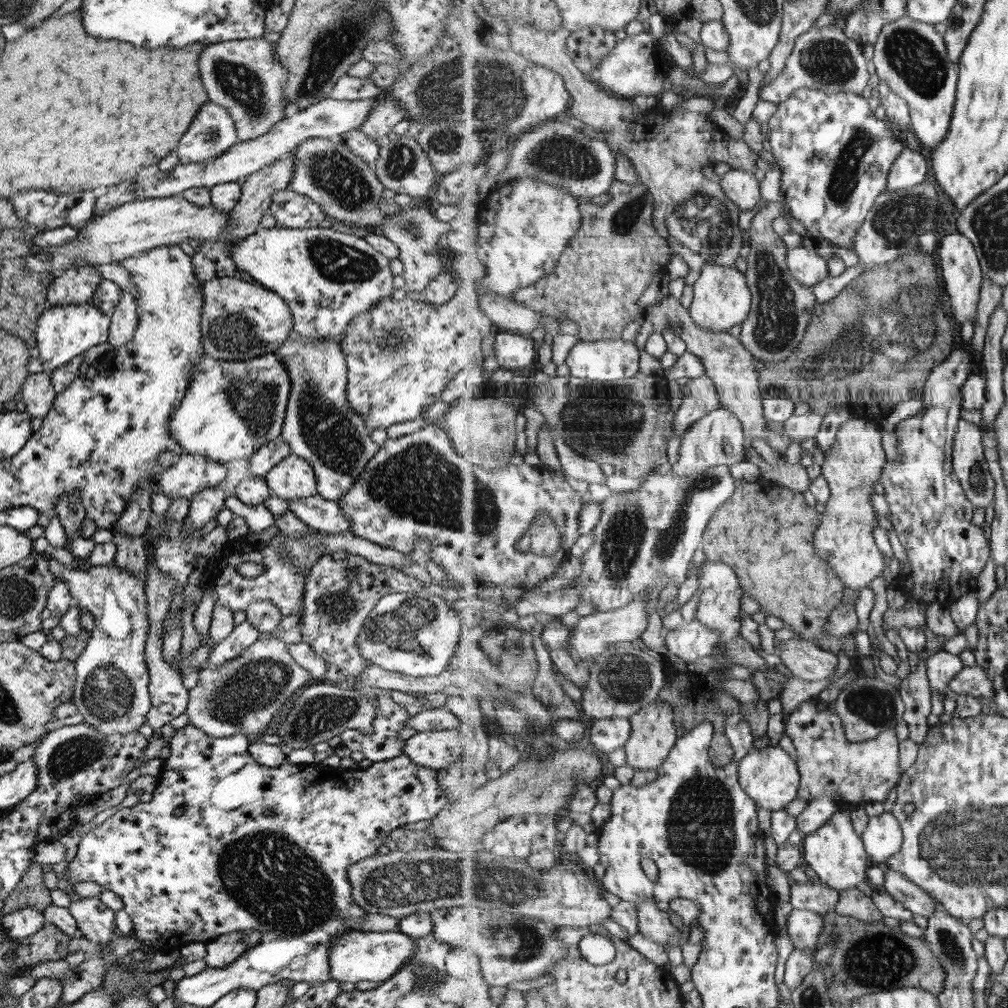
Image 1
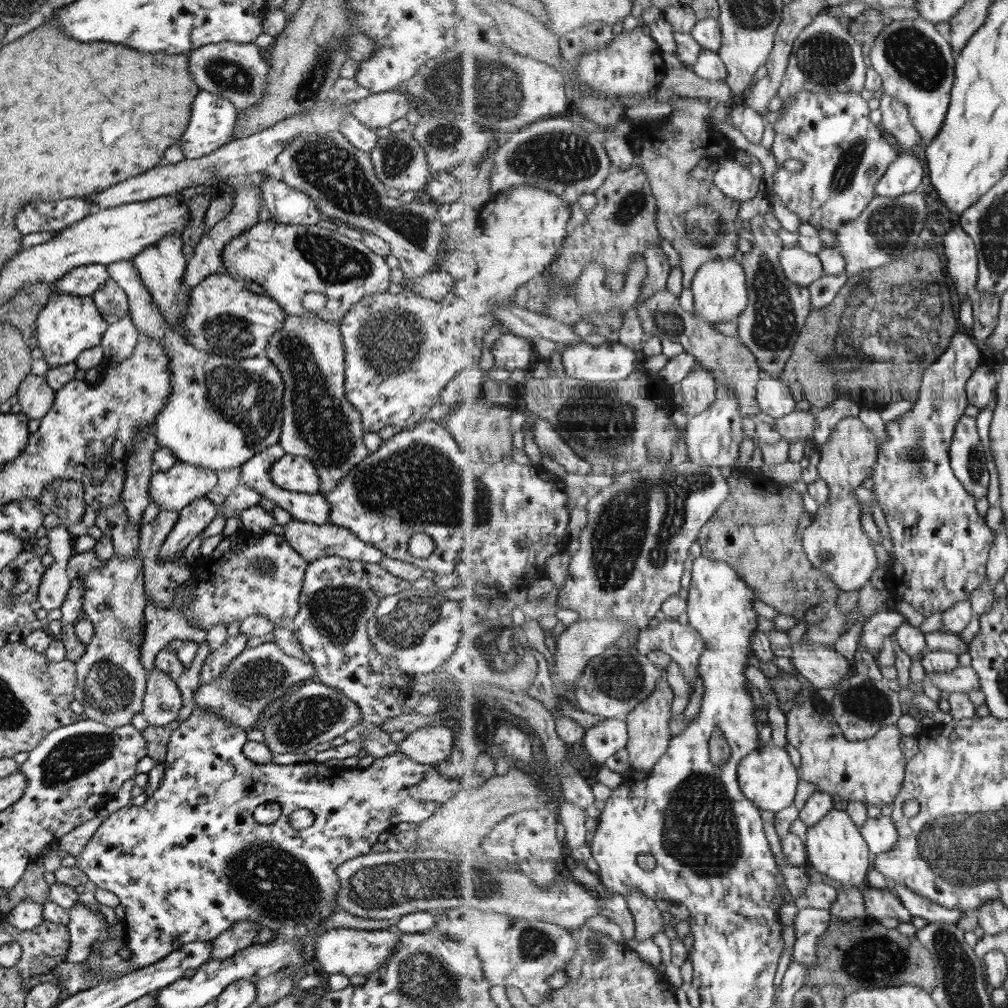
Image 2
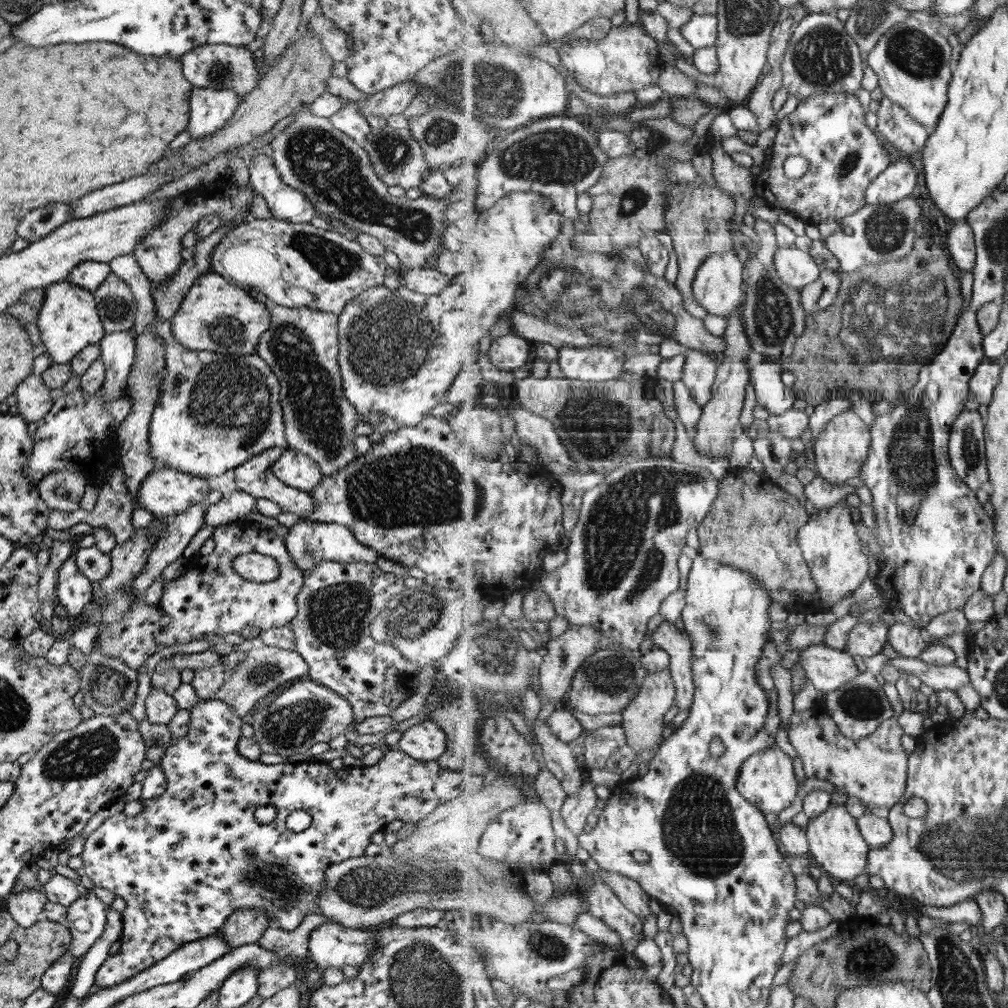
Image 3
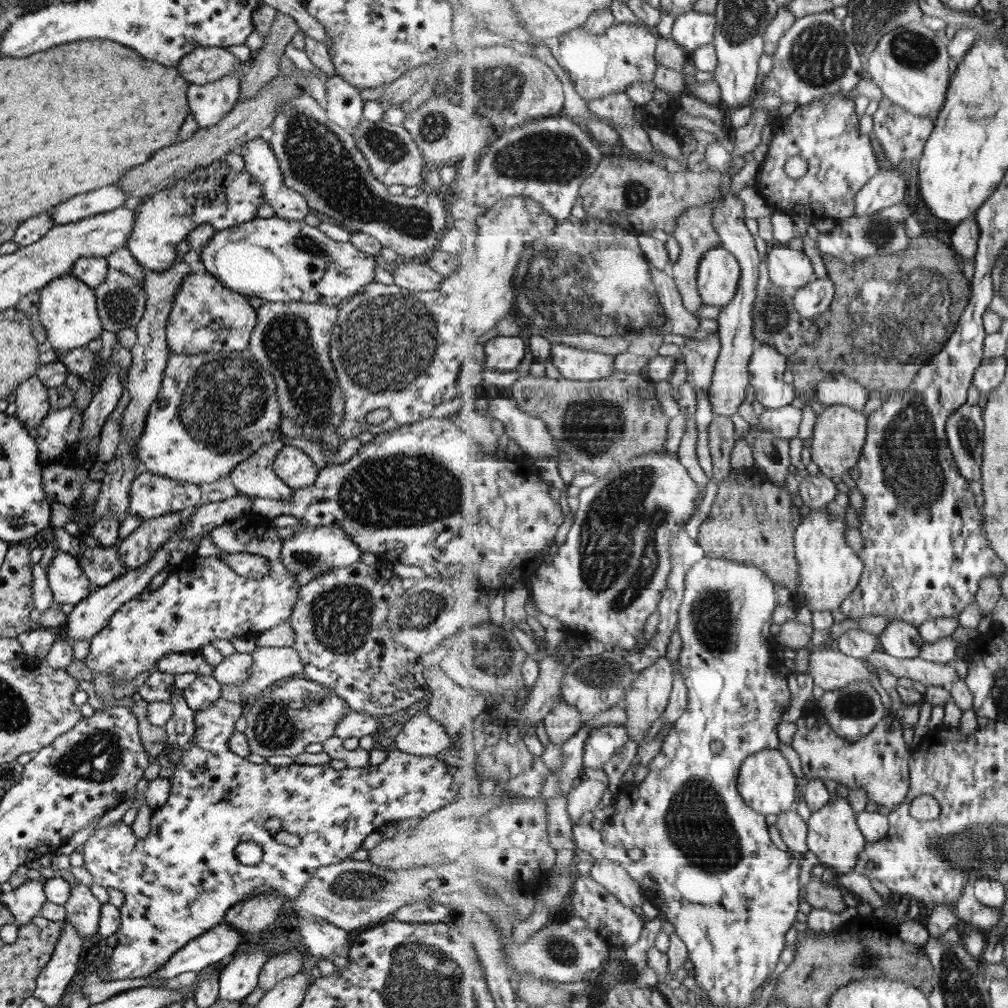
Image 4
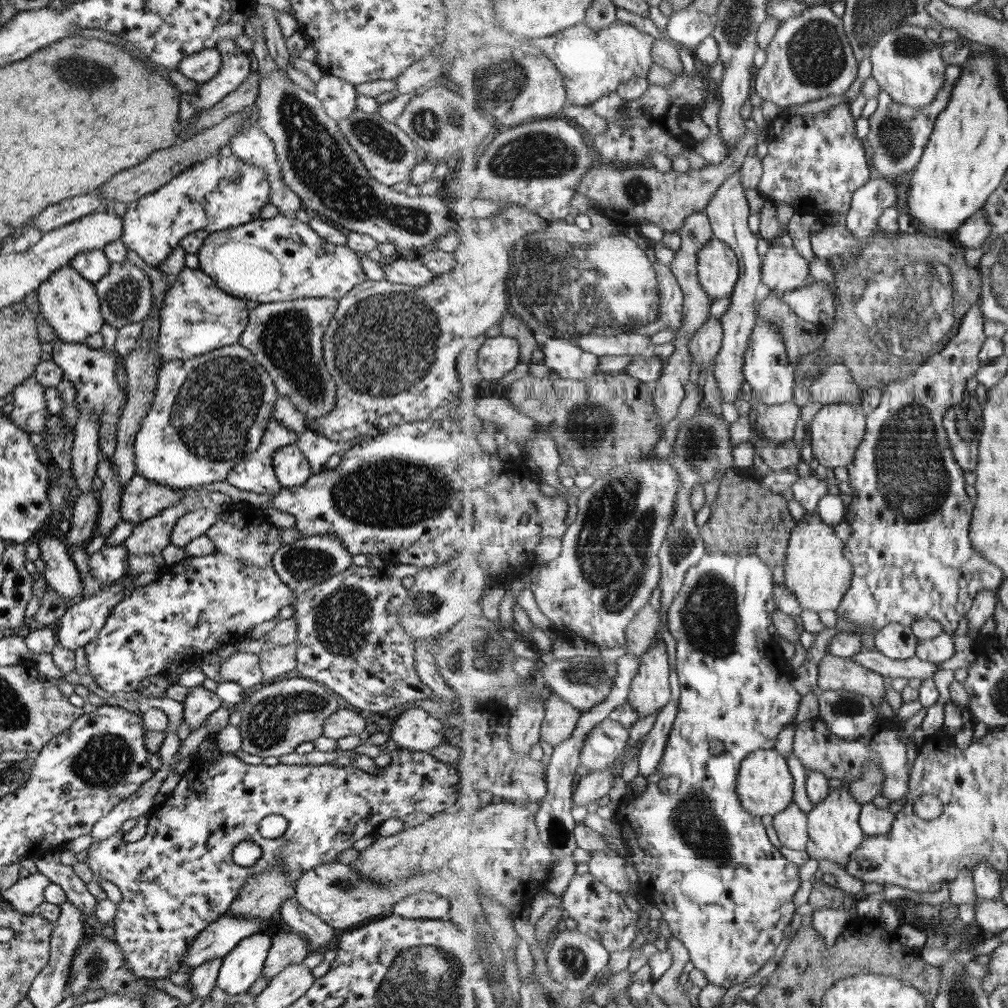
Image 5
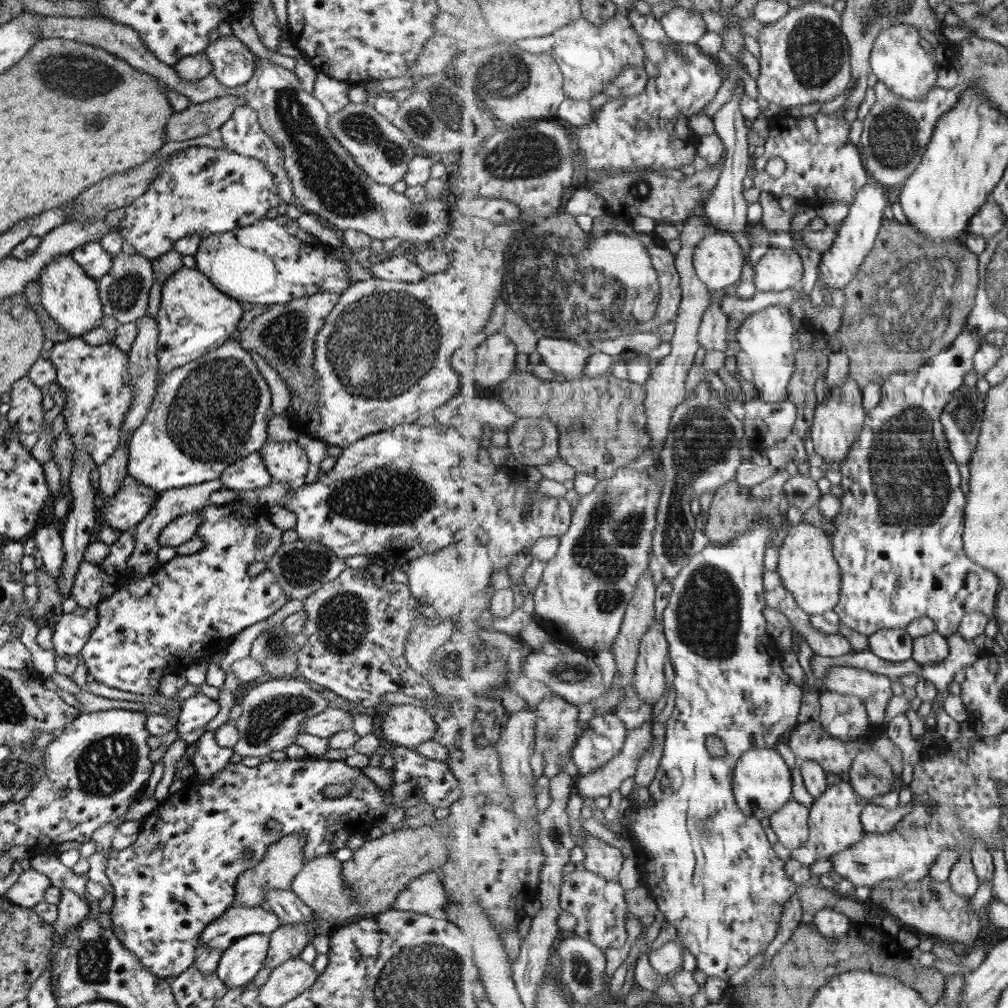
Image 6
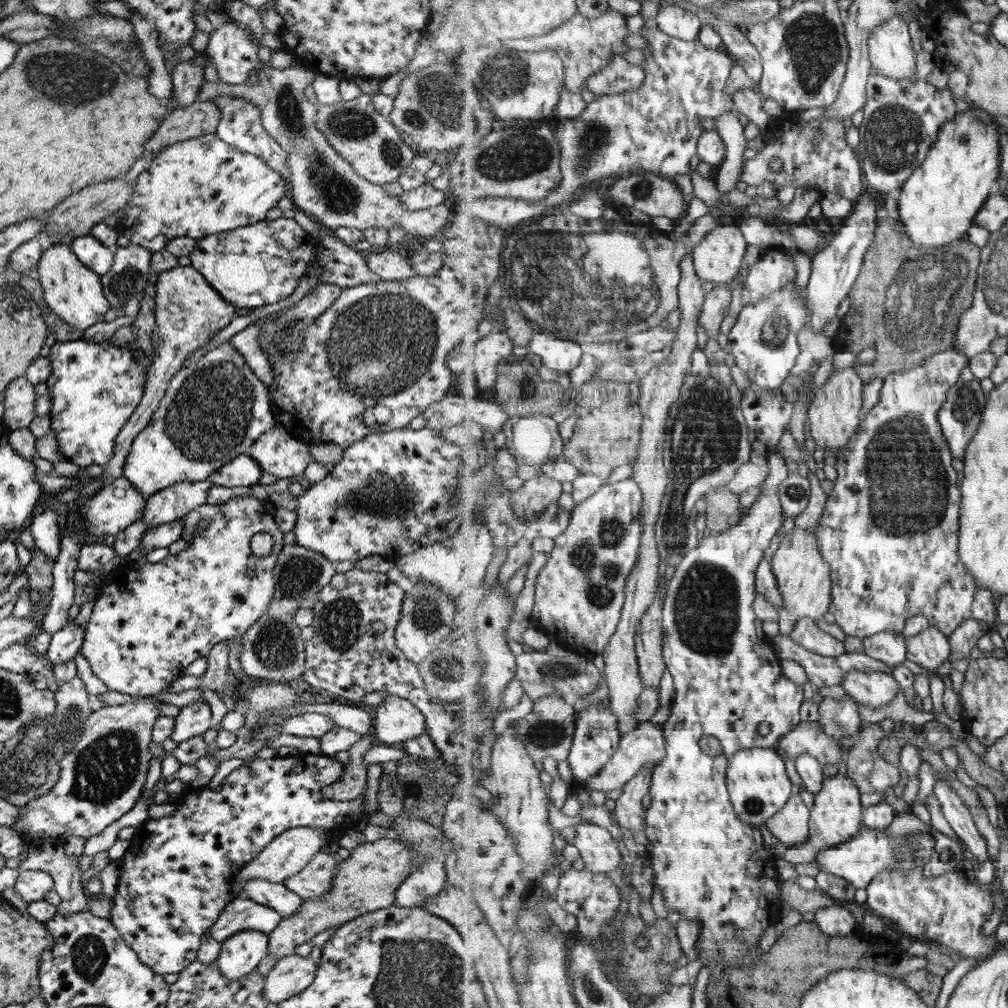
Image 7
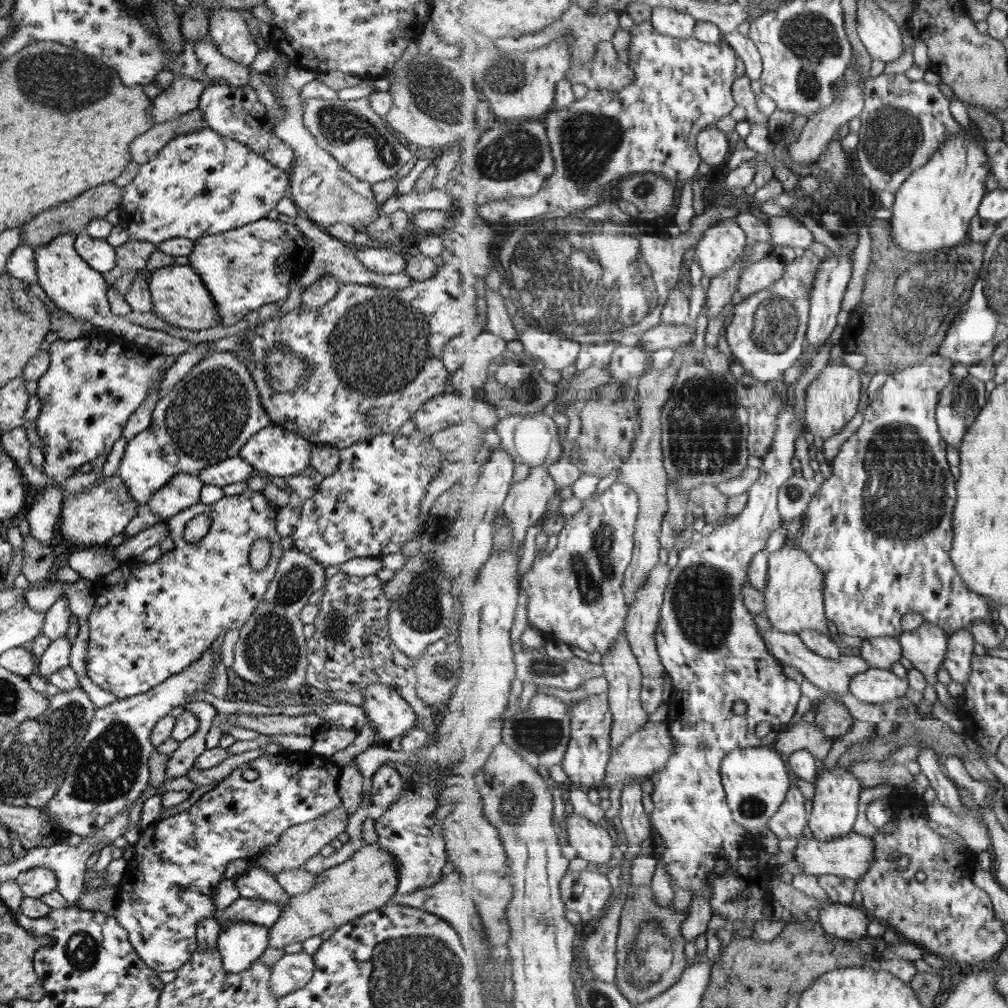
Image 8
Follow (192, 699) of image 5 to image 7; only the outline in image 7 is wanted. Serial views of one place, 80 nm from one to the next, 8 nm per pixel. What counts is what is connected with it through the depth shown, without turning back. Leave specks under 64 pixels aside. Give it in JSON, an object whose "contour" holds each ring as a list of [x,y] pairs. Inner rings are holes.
{"contour":[[[196,702],[182,706],[174,718],[174,730],[168,736],[176,743],[183,742],[209,729],[211,713],[207,702]]]}

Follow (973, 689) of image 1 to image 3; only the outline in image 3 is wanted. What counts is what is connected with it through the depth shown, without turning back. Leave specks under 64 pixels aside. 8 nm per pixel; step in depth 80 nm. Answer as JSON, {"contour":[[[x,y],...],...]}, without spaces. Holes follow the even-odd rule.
{"contour":[[[889,653],[889,657],[889,663],[895,666],[901,673],[908,672],[908,674],[917,676],[921,682],[935,692],[941,690],[956,691],[961,686],[965,686],[965,684],[971,684],[967,668],[959,668],[955,665],[930,665],[920,656],[911,658]]]}

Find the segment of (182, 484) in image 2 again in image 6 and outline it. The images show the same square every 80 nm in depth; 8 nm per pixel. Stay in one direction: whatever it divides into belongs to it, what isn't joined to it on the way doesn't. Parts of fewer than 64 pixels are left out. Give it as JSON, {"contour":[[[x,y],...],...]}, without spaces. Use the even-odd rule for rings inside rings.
{"contour":[[[129,475],[119,483],[119,490],[96,509],[98,526],[105,522],[113,530],[133,528],[149,512],[160,494]]]}

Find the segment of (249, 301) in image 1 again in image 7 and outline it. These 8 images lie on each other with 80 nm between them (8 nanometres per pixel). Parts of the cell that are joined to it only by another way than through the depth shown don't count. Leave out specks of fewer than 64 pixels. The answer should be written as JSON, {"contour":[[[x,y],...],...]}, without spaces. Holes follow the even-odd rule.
{"contour":[[[177,265],[171,270],[161,272],[159,276],[152,276],[151,287],[155,289],[154,321],[160,343],[154,349],[153,361],[148,366],[141,400],[118,432],[111,458],[102,466],[103,471],[107,472],[103,482],[105,485],[122,475],[122,466],[131,441],[147,426],[158,402],[162,400],[170,378],[180,369],[181,363],[191,357],[197,349],[205,346],[218,330],[227,325],[231,318],[237,316],[234,308],[223,300],[190,265]]]}

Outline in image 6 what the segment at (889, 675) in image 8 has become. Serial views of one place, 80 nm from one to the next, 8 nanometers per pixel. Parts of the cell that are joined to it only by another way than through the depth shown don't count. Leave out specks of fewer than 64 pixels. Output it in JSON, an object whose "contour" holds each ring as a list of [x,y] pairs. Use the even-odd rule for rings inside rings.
{"contour":[[[832,666],[819,689],[854,695],[865,701],[873,726],[881,728],[885,710],[893,698],[893,680],[889,676],[853,666]]]}

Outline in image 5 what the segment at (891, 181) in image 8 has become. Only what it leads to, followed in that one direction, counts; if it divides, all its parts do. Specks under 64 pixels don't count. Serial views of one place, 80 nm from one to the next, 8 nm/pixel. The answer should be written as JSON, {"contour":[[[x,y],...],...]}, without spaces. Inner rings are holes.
{"contour":[[[948,88],[941,89],[931,104],[915,111],[906,109],[884,91],[880,92],[879,97],[878,109],[869,118],[869,132],[864,138],[864,147],[875,174],[895,182],[895,178],[917,168],[933,134],[938,116],[951,102],[952,91]]]}

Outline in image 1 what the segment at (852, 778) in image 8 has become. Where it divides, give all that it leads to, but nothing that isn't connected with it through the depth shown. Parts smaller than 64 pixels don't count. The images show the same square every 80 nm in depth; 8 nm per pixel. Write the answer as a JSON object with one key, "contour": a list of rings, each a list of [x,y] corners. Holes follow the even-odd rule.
{"contour":[[[837,811],[822,828],[804,838],[802,846],[804,865],[811,867],[819,876],[821,882],[834,889],[847,890],[858,887],[867,879],[867,868],[873,864],[870,854],[866,851],[866,844],[855,832],[852,815],[849,812]]]}

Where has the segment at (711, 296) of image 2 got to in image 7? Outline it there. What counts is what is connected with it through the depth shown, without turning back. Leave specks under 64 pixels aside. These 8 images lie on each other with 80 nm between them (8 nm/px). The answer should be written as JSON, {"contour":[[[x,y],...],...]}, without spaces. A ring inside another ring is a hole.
{"contour":[[[721,223],[692,252],[696,274],[709,287],[737,278],[749,245],[738,224]]]}

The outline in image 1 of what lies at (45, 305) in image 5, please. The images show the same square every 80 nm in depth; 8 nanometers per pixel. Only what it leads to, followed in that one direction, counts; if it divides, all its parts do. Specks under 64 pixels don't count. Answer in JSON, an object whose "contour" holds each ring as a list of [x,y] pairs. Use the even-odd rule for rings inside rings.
{"contour":[[[92,300],[47,307],[38,316],[34,328],[35,347],[39,351],[38,359],[41,361],[43,372],[49,374],[91,346],[105,343],[109,323],[110,317],[101,314]]]}

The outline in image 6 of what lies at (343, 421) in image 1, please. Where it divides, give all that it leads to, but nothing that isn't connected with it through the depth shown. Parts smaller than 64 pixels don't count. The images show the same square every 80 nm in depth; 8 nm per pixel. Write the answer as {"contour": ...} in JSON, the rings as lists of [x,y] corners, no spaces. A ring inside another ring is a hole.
{"contour":[[[331,291],[318,292],[312,295],[305,295],[299,298],[293,298],[289,303],[273,304],[264,313],[261,313],[249,322],[247,327],[239,333],[239,346],[247,353],[249,350],[255,352],[261,360],[265,361],[277,374],[280,379],[289,388],[289,392],[297,393],[304,401],[308,402],[308,408],[315,410],[316,396],[316,372],[312,367],[313,352],[315,352],[315,335],[318,328],[324,324],[324,318],[331,312],[333,306],[338,301],[339,295]]]}

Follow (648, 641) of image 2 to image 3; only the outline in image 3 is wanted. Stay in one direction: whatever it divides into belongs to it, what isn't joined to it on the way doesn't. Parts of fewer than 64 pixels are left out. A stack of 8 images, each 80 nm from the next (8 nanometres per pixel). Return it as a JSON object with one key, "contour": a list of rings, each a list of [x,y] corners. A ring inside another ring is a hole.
{"contour":[[[663,621],[659,627],[649,633],[650,640],[653,647],[665,649],[670,654],[670,669],[672,670],[672,677],[676,685],[676,702],[678,711],[687,710],[692,707],[695,700],[695,680],[692,673],[692,640],[685,630],[678,630],[673,624]]]}

